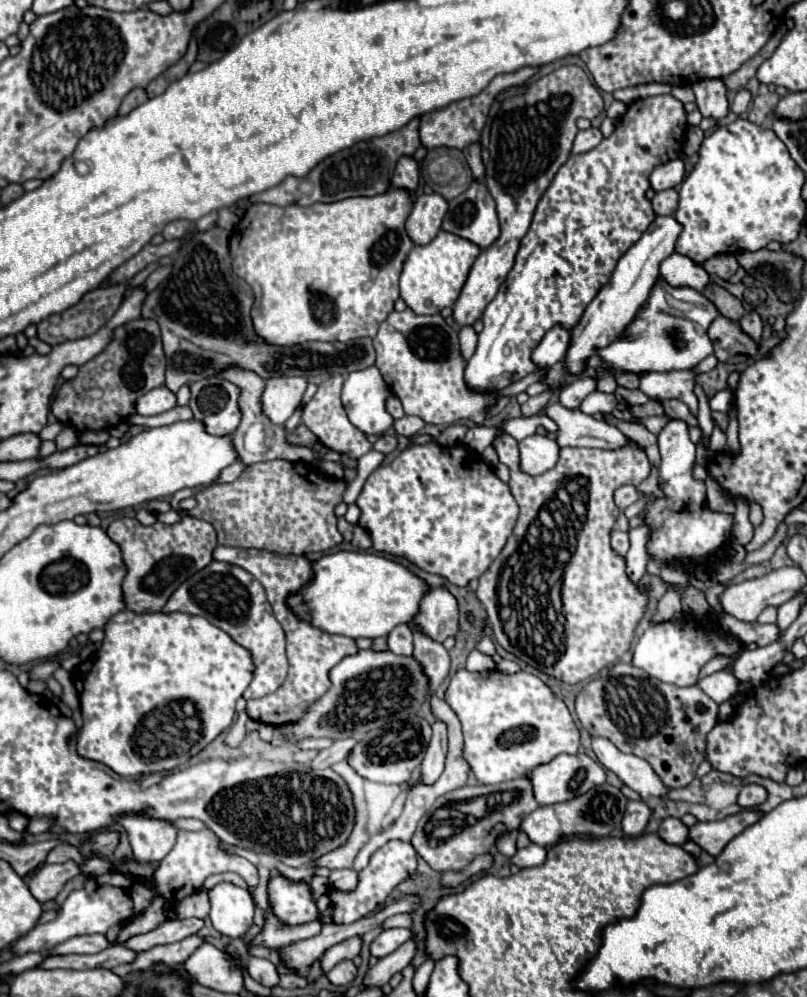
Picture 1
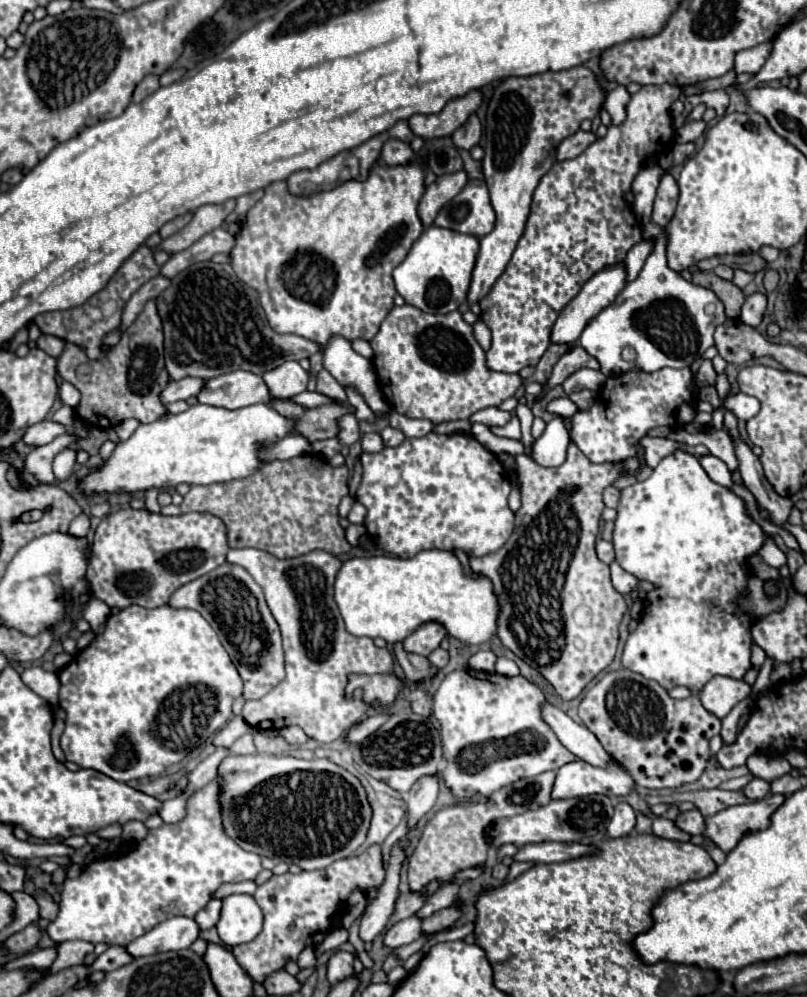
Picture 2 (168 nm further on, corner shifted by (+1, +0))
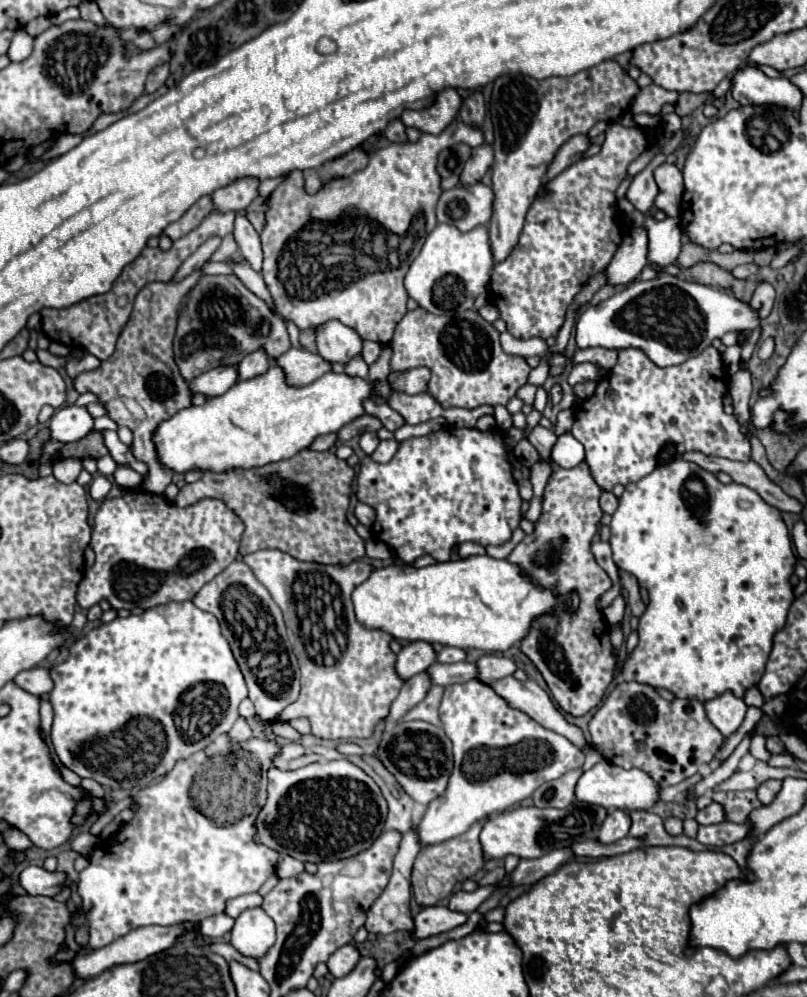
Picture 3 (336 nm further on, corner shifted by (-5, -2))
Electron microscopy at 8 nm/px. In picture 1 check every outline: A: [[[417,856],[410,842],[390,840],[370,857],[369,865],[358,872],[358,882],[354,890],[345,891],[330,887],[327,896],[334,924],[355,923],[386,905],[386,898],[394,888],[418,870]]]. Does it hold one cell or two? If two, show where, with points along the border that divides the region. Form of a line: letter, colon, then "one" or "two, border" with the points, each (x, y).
A: one

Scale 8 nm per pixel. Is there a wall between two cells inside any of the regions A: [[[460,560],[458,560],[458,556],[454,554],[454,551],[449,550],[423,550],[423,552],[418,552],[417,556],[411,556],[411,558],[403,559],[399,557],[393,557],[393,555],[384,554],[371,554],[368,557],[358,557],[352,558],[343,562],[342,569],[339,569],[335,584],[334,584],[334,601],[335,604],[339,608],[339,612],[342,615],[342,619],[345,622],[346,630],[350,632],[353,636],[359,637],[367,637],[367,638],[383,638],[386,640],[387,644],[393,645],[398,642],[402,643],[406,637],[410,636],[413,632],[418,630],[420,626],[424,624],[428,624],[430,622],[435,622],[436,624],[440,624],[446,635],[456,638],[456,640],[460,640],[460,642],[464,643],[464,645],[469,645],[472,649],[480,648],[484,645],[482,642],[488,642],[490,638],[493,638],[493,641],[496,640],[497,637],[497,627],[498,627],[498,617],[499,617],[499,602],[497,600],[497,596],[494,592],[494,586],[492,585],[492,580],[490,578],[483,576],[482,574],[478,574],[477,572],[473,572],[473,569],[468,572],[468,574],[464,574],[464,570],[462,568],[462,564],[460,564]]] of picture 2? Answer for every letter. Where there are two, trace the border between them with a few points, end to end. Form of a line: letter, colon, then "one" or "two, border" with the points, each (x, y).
A: one

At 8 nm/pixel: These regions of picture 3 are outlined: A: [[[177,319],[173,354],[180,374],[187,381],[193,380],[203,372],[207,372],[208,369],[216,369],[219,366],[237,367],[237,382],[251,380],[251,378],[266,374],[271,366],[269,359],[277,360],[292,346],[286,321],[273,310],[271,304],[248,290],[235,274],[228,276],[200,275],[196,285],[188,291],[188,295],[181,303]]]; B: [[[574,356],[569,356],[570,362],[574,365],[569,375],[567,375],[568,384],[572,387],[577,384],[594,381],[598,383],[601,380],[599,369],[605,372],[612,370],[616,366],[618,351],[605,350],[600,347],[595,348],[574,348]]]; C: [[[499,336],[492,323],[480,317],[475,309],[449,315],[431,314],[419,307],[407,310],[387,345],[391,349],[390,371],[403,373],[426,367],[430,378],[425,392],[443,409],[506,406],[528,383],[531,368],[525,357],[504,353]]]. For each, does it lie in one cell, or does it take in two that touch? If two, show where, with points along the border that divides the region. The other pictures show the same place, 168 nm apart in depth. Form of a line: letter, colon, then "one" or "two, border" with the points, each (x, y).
A: two, border (269, 358), (258, 349), (255, 352), (250, 352), (236, 366)
B: two, border (574, 365), (589, 361), (599, 368)
C: one

